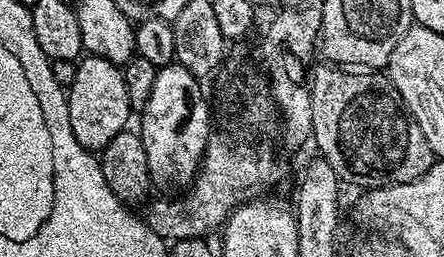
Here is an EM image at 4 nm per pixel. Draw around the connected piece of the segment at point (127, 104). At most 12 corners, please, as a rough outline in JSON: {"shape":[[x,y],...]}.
{"shape":[[80,58],[69,125],[98,153],[133,115],[120,64]]}

